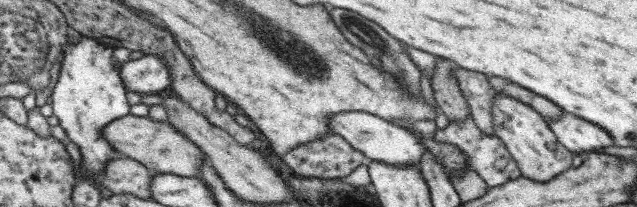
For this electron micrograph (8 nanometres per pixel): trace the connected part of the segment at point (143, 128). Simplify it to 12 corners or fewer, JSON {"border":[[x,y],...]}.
{"border":[[166,121],[106,127],[124,157],[158,174],[199,177],[204,155]]}

